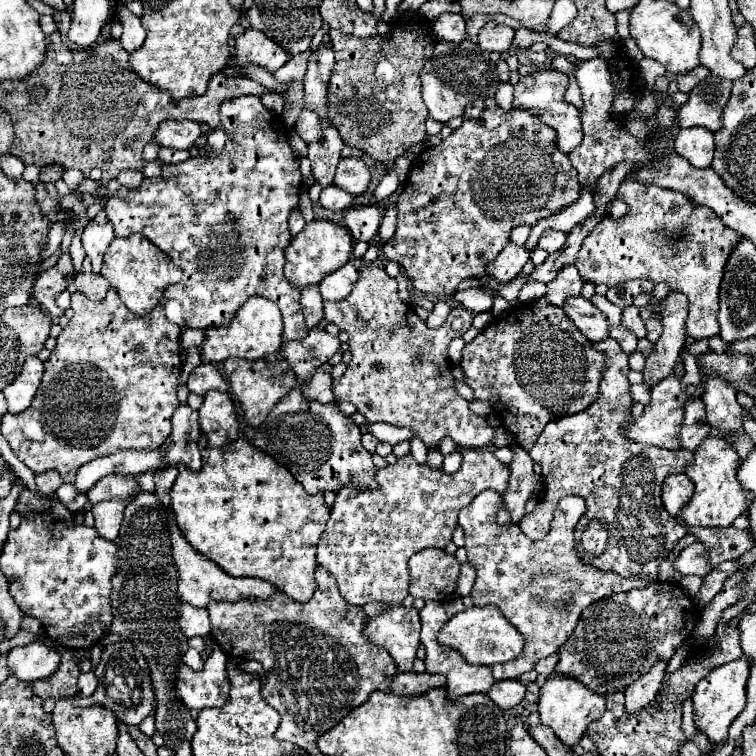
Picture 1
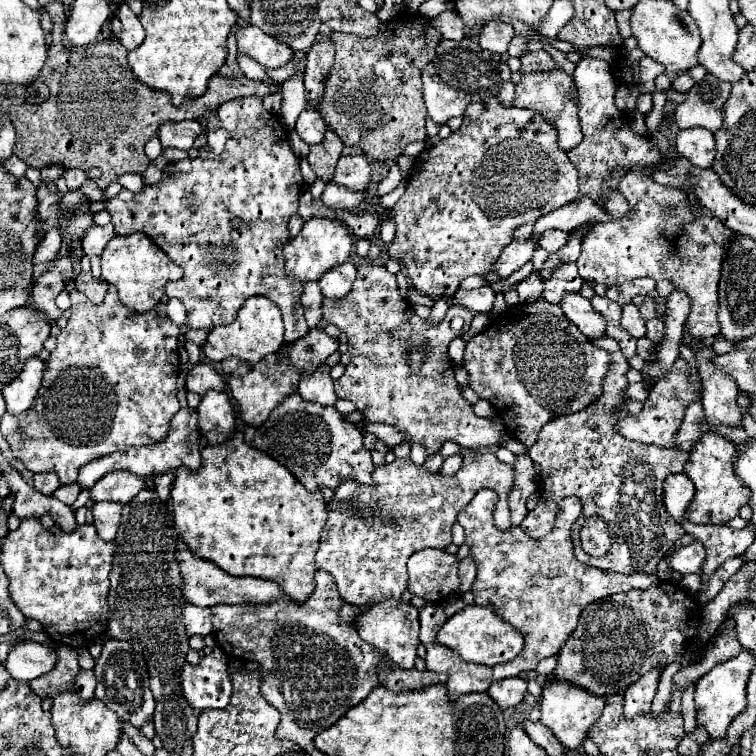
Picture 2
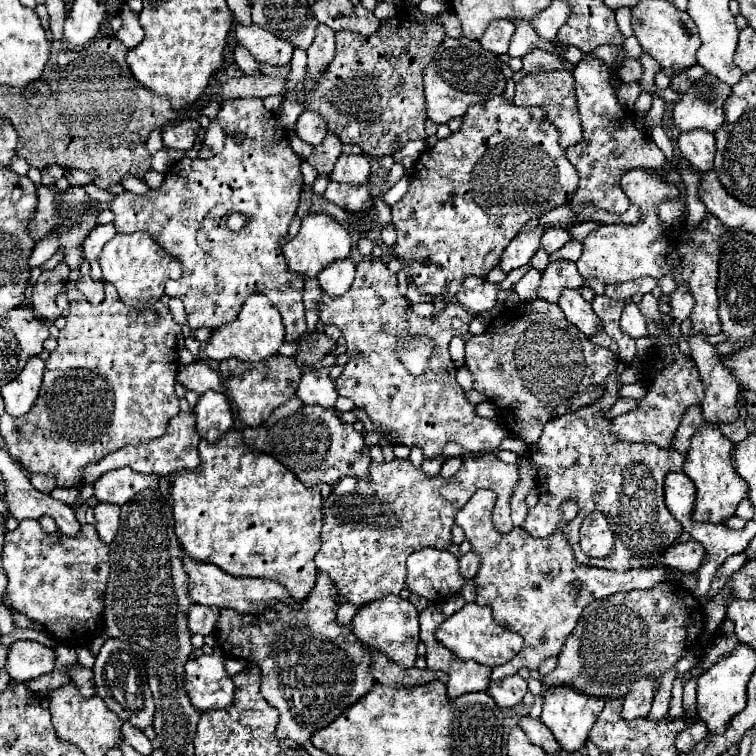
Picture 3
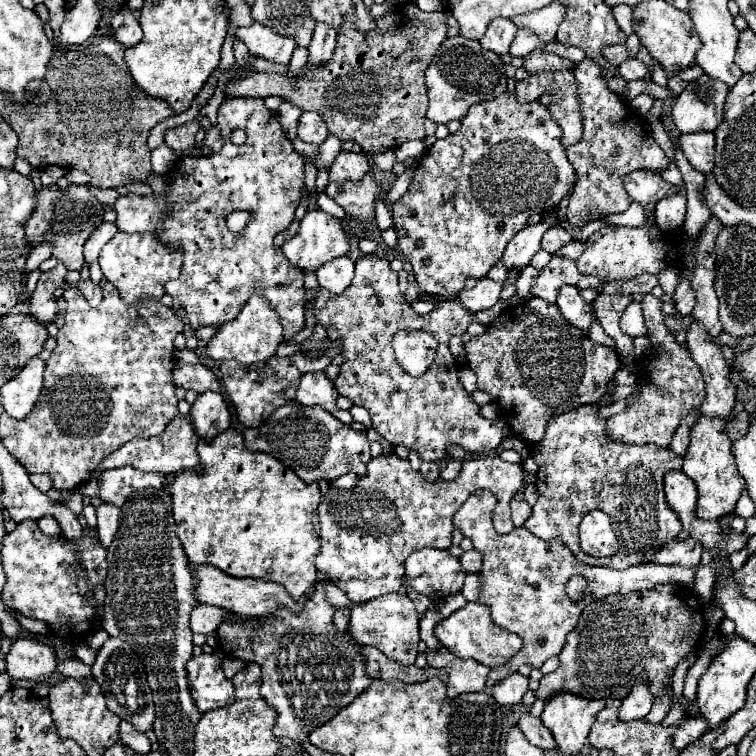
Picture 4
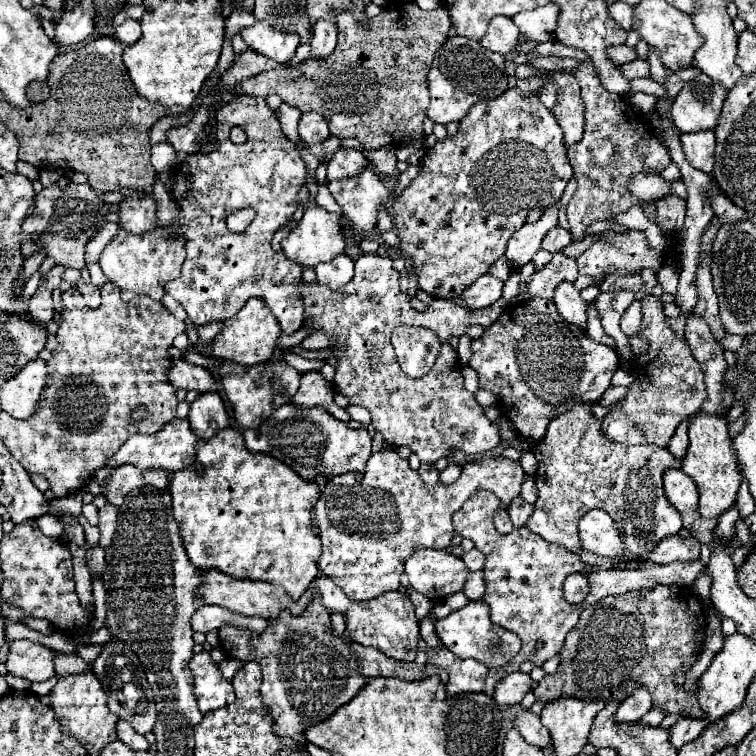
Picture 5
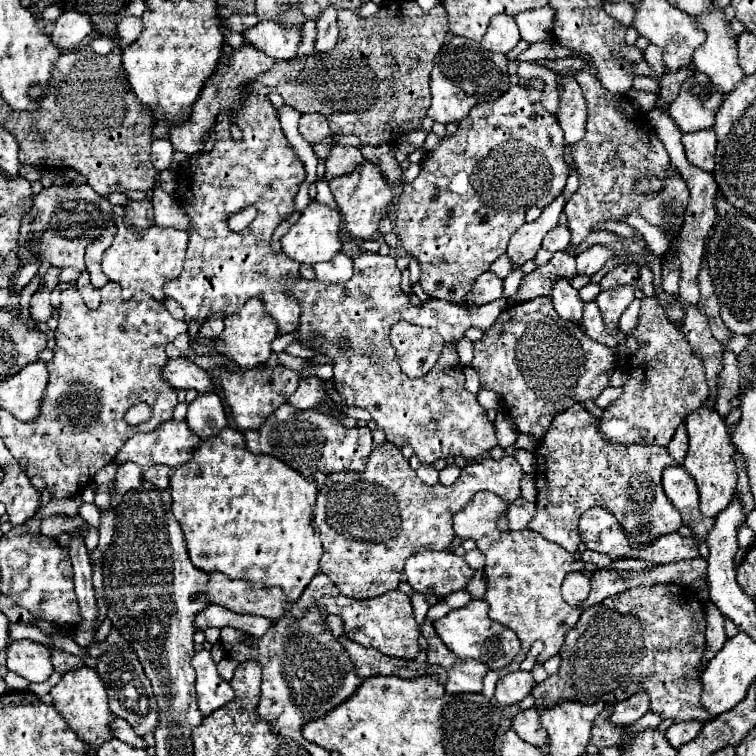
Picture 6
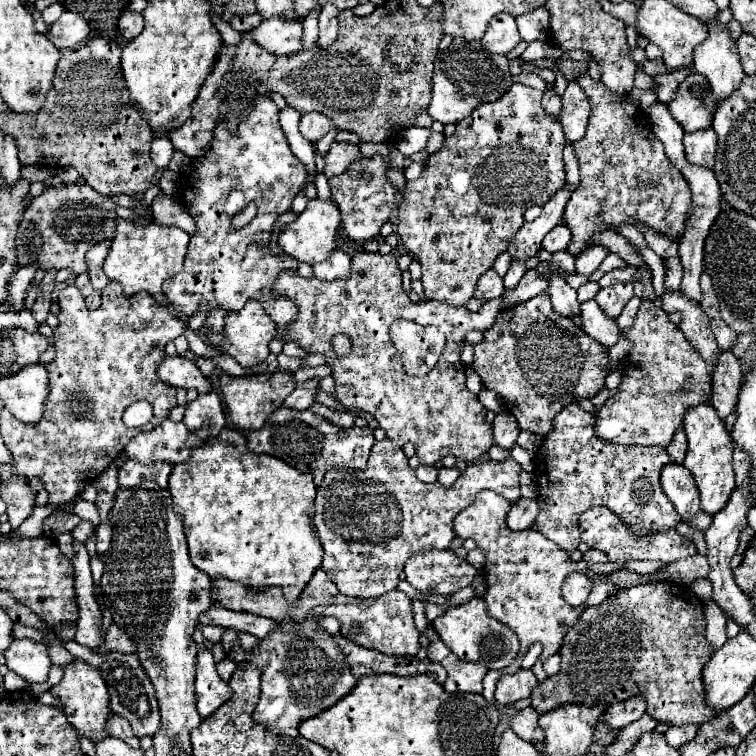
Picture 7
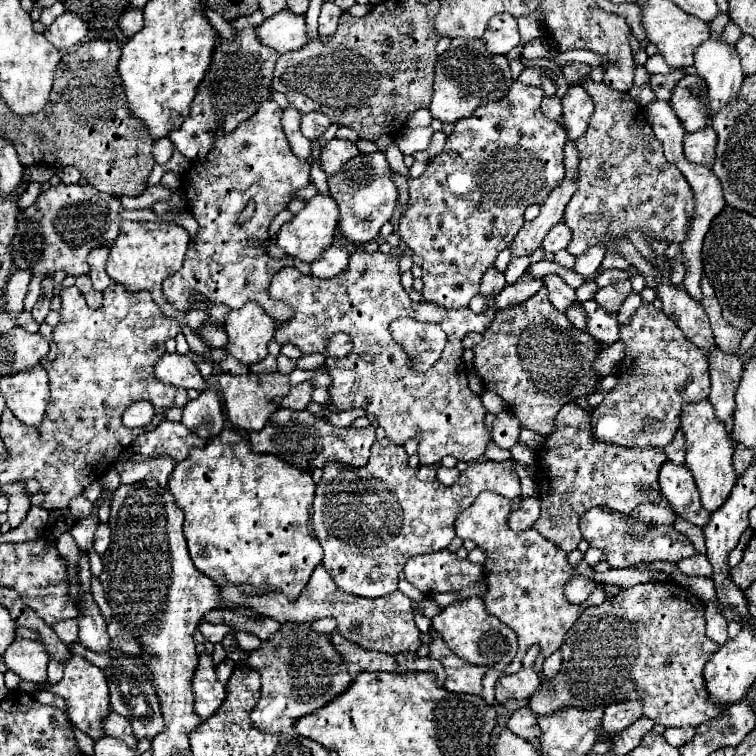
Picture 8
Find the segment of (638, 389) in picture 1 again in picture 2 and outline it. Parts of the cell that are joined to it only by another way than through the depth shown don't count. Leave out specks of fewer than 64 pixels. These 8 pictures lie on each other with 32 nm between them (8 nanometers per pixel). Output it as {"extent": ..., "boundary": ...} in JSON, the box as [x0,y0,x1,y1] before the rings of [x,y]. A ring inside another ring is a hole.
{"extent":[624,382,648,402],"boundary":[[[638,382],[638,384],[628,384],[628,388],[624,390],[624,394],[628,396],[628,398],[632,398],[632,400],[640,400],[640,402],[644,402],[648,396],[648,388],[642,384],[642,382]]]}

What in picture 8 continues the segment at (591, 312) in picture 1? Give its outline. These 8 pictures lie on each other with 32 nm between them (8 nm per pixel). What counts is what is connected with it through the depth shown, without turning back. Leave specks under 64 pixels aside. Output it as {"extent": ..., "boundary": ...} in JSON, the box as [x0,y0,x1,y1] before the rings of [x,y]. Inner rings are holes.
{"extent":[544,274,576,312],"boundary":[[[548,274],[548,276],[544,276],[544,284],[546,284],[546,288],[548,288],[550,302],[554,304],[556,310],[564,312],[564,308],[568,308],[568,304],[576,302],[574,290],[572,290],[558,274]]]}

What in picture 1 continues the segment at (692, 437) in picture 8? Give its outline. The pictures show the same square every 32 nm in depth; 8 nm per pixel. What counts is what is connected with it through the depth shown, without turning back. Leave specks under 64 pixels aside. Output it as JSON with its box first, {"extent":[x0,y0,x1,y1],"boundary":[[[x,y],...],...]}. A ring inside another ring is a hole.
{"extent":[682,436,752,526],"boundary":[[[706,436],[702,444],[694,450],[692,462],[684,468],[684,474],[694,482],[696,490],[692,500],[682,510],[682,520],[692,526],[730,526],[750,504],[752,494],[748,494],[736,480],[736,460],[738,452],[720,436]]]}

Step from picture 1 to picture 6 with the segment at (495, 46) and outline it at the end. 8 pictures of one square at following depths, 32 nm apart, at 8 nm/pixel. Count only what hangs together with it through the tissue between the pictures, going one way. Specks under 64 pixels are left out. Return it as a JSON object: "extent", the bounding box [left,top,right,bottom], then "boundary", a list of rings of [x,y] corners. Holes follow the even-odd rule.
{"extent":[482,14,520,54],"boundary":[[[498,14],[490,20],[488,32],[482,38],[482,46],[490,52],[500,52],[508,54],[516,44],[520,42],[518,26],[512,16],[508,14]]]}

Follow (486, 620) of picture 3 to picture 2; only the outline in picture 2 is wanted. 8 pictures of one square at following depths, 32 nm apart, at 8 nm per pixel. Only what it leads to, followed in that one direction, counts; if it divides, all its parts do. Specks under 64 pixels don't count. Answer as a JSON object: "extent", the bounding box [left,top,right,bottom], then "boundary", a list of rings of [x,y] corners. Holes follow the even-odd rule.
{"extent":[436,604,524,666],"boundary":[[[470,604],[464,610],[450,616],[440,626],[436,640],[448,646],[450,650],[454,650],[466,662],[476,662],[476,664],[486,664],[486,666],[510,662],[512,658],[516,658],[516,654],[520,654],[522,644],[524,644],[524,638],[520,636],[520,632],[516,632],[510,624],[500,620],[496,612],[492,610],[492,606],[478,606],[478,604]]]}

